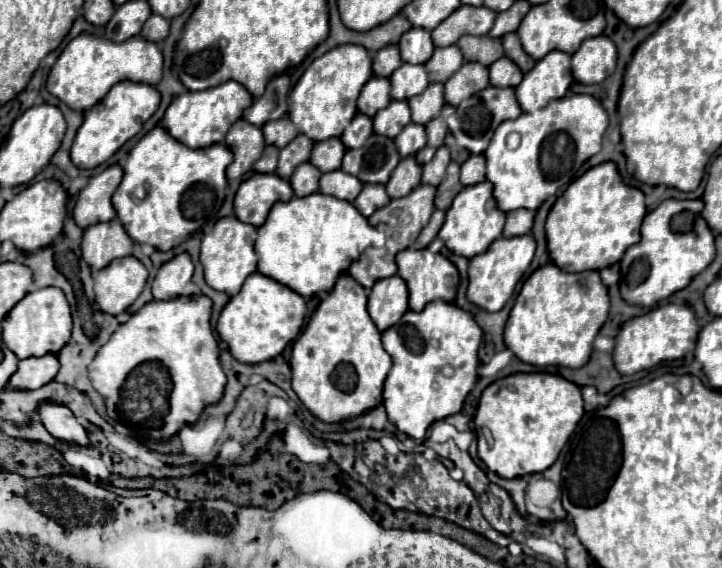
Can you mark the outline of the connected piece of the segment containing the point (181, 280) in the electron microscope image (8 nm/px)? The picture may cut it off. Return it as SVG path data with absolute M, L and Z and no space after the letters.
M188 252L174 256L158 268L158 274L152 282L152 294L156 300L170 300L184 294L188 282L192 280L194 264Z

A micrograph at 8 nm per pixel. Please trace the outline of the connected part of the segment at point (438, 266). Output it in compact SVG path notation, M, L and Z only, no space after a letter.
M406 248L396 256L396 264L398 264L398 274L408 284L410 308L412 310L422 310L432 300L454 302L456 288L458 288L458 268L446 256L442 256L440 252L434 254L428 248L424 248L424 250Z

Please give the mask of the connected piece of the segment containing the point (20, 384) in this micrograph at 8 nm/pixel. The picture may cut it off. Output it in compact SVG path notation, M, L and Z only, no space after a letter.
M54 354L42 358L24 358L18 362L18 370L12 374L8 386L12 390L32 390L54 380L60 370L60 362Z

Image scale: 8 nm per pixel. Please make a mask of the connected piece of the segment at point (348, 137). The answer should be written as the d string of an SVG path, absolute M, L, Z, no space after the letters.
M358 112L340 138L346 148L358 148L362 146L362 142L366 142L370 134L372 134L372 118Z

